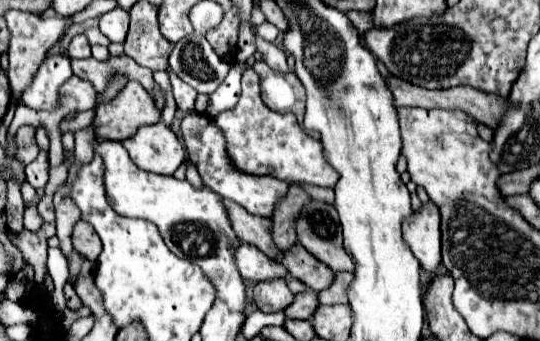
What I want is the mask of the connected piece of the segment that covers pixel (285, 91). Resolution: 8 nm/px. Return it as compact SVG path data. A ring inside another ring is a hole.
M256 61L253 70L260 77L263 102L276 112L295 113L301 123L305 115L305 87L297 79L297 75L293 71L274 71L264 61Z

